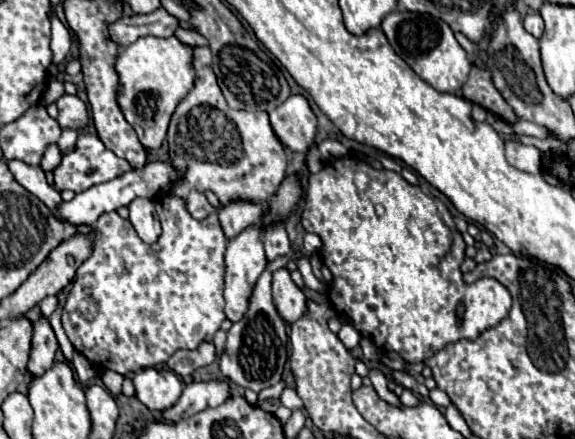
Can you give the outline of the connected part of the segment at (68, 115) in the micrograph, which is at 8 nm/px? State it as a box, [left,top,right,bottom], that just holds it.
[56,94,88,130]

